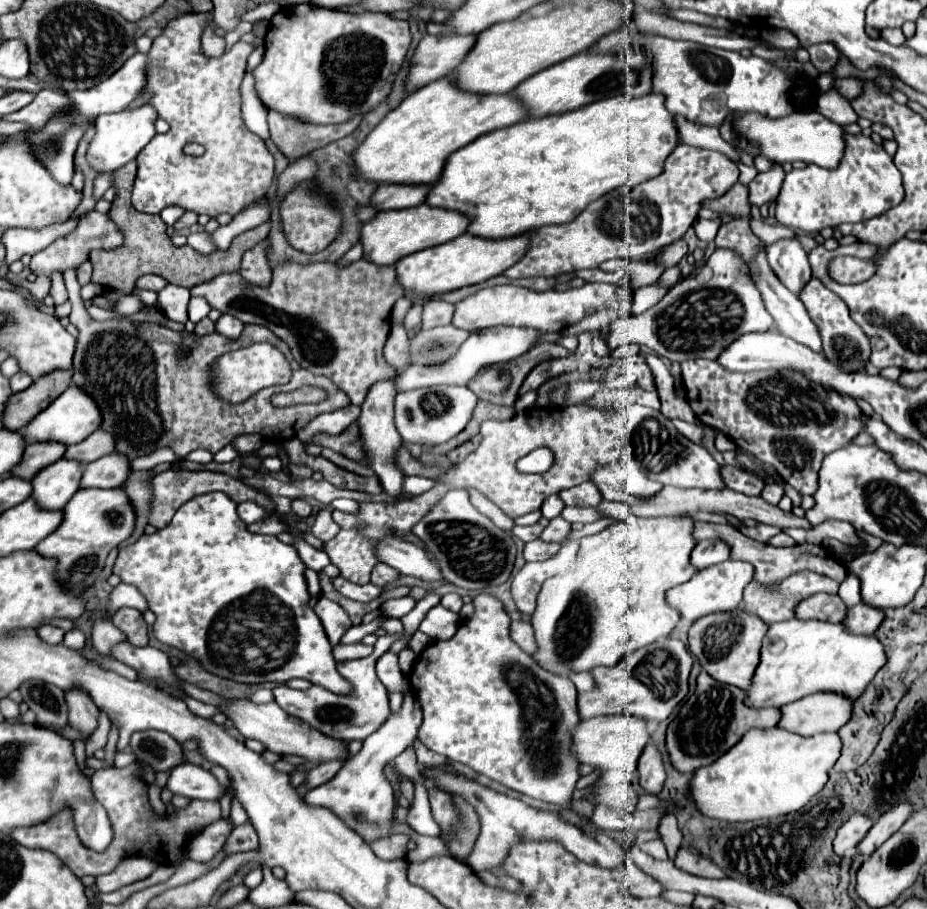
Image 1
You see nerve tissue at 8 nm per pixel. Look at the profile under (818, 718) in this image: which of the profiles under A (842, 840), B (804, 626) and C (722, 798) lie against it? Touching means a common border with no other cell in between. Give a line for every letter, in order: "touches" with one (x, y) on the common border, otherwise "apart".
A: apart
B: touches (817, 693)
C: touches (802, 734)

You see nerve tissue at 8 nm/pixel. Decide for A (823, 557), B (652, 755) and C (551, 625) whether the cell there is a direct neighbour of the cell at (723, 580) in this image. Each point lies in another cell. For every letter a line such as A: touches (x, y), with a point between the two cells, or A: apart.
A: touches (745, 562)
B: apart
C: touches (673, 587)

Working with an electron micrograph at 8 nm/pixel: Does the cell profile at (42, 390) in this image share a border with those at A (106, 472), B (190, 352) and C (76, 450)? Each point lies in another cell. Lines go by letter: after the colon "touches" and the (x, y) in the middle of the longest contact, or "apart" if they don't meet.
A: apart
B: touches (71, 376)
C: apart

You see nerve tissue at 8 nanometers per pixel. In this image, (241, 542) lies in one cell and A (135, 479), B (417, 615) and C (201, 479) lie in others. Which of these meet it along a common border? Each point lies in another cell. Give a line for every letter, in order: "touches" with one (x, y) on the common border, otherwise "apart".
A: touches (131, 543)
B: touches (331, 689)
C: touches (195, 497)

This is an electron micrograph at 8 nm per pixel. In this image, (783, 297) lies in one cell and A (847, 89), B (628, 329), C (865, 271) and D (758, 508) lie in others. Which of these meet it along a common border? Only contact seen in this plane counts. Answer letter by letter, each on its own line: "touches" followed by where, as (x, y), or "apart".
A: apart
B: touches (763, 302)
C: apart
D: apart

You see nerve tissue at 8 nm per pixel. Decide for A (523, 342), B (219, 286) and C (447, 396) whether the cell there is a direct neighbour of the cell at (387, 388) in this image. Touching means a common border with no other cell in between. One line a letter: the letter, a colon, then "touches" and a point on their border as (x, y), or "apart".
A: touches (395, 382)
B: touches (373, 383)
C: touches (393, 419)

